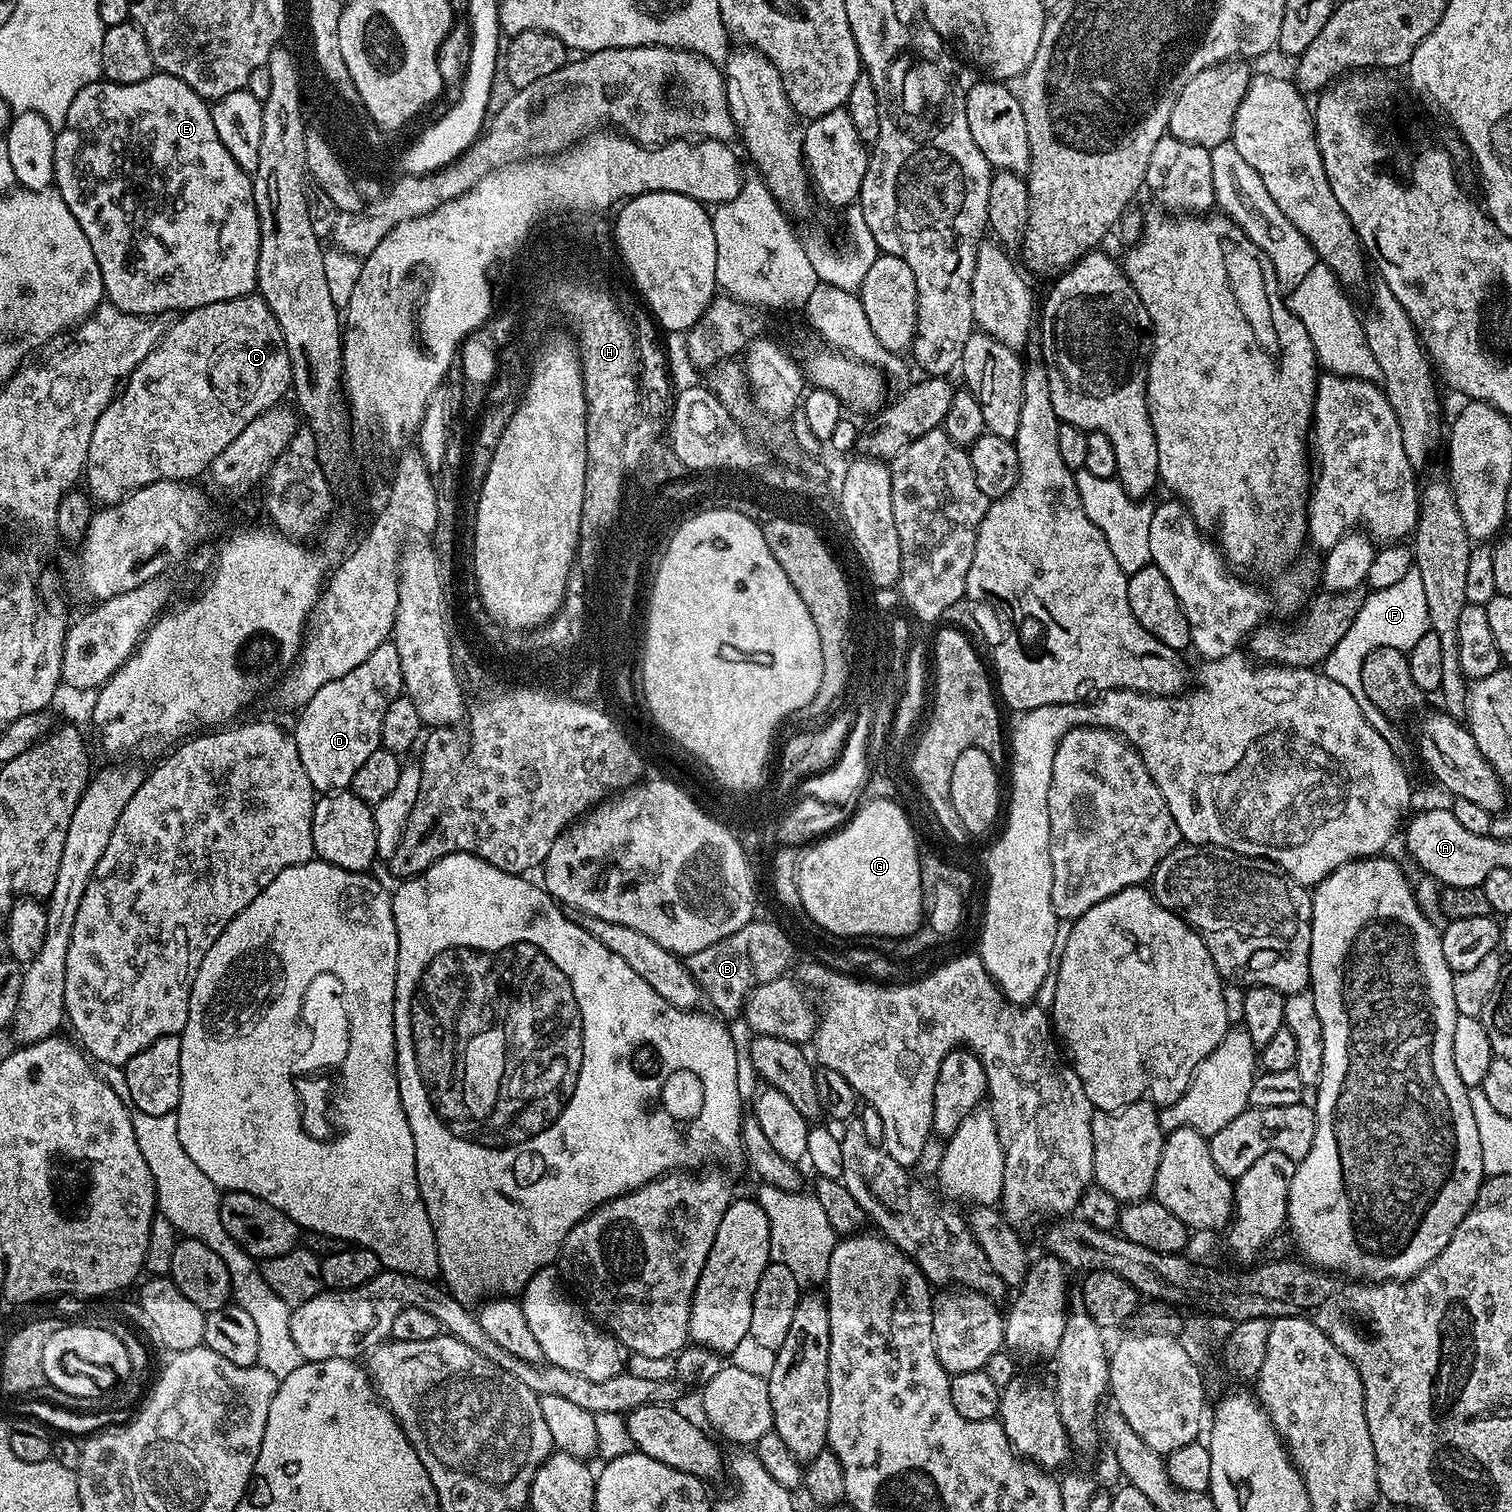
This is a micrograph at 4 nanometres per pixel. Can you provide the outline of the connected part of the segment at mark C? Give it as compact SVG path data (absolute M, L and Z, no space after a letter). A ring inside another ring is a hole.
M259 294L198 306L177 315L169 323L167 332L164 333L164 337L161 338L155 350L150 354L146 354L146 358L142 358L142 362L138 362L138 366L126 378L119 394L108 404L106 410L99 416L98 422L95 423L90 438L90 448L87 450L87 462L84 471L84 482L88 484L86 490L89 497L95 503L107 506L116 504L138 489L150 486L154 482L162 482L163 480L192 482L197 479L195 476L203 477L208 471L208 465L214 462L214 458L218 458L218 454L222 454L222 450L226 450L226 446L230 446L230 442L234 442L234 438L238 438L238 434L242 434L242 430L246 430L246 426L250 426L250 422L254 418L260 416L268 408L279 405L283 401L280 399L284 395L289 395L291 387L291 362L287 356L286 342L283 341L282 330L278 326L278 318L274 318L270 306L266 306L266 302Z

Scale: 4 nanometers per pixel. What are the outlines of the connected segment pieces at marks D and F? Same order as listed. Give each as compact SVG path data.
M389 642L378 646L362 666L354 666L350 674L326 682L310 702L299 709L294 727L298 758L306 766L306 774L317 793L327 794L347 789L358 766L380 747L382 717L386 706L404 692L402 662L398 660L396 645Z
M1415 567L1406 573L1394 586L1386 586L1369 591L1364 597L1362 606L1354 618L1350 630L1346 630L1346 638L1341 638L1338 646L1330 650L1325 658L1322 671L1338 686L1346 686L1350 694L1354 694L1354 702L1365 710L1372 708L1370 698L1366 698L1366 690L1362 690L1362 662L1370 650L1378 650L1382 646L1394 646L1407 650L1422 638L1422 634L1430 631L1426 614L1426 593L1422 586L1422 574Z

